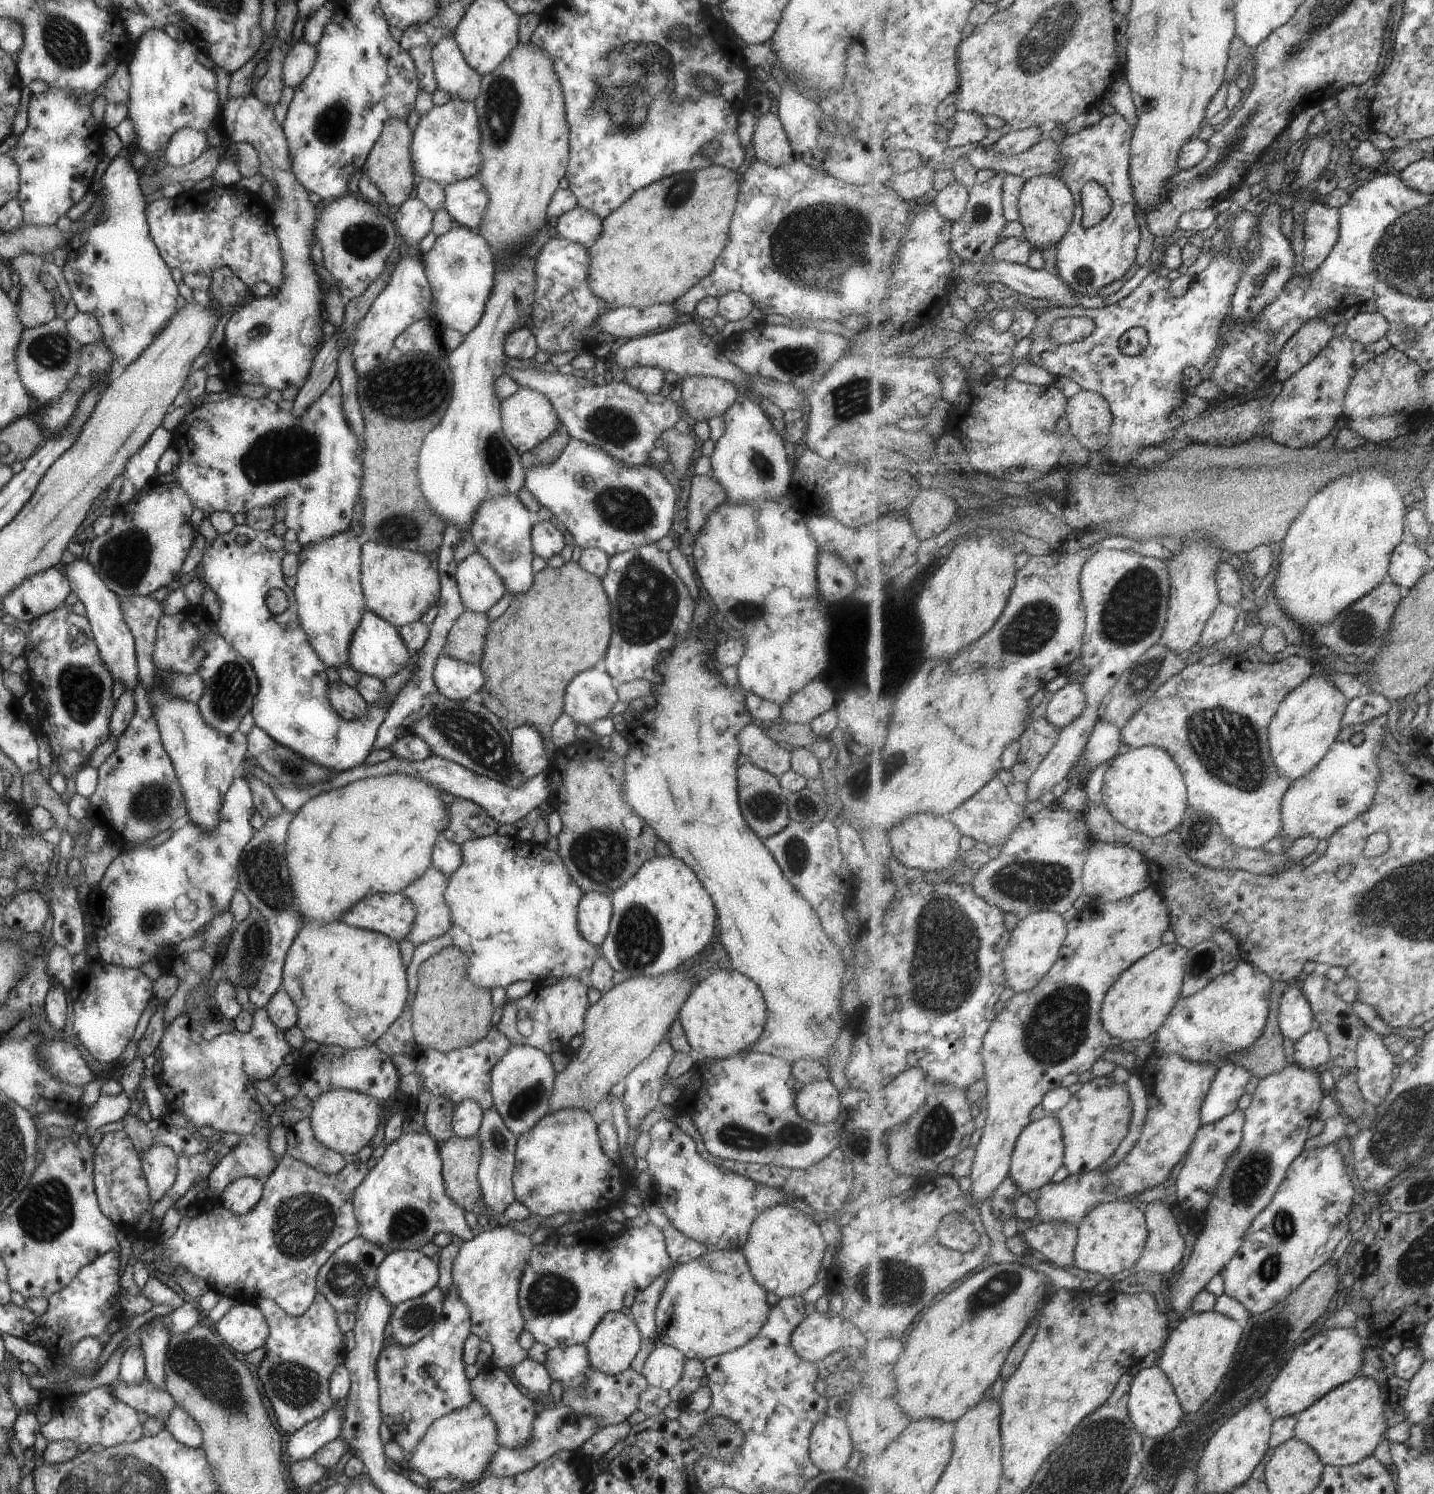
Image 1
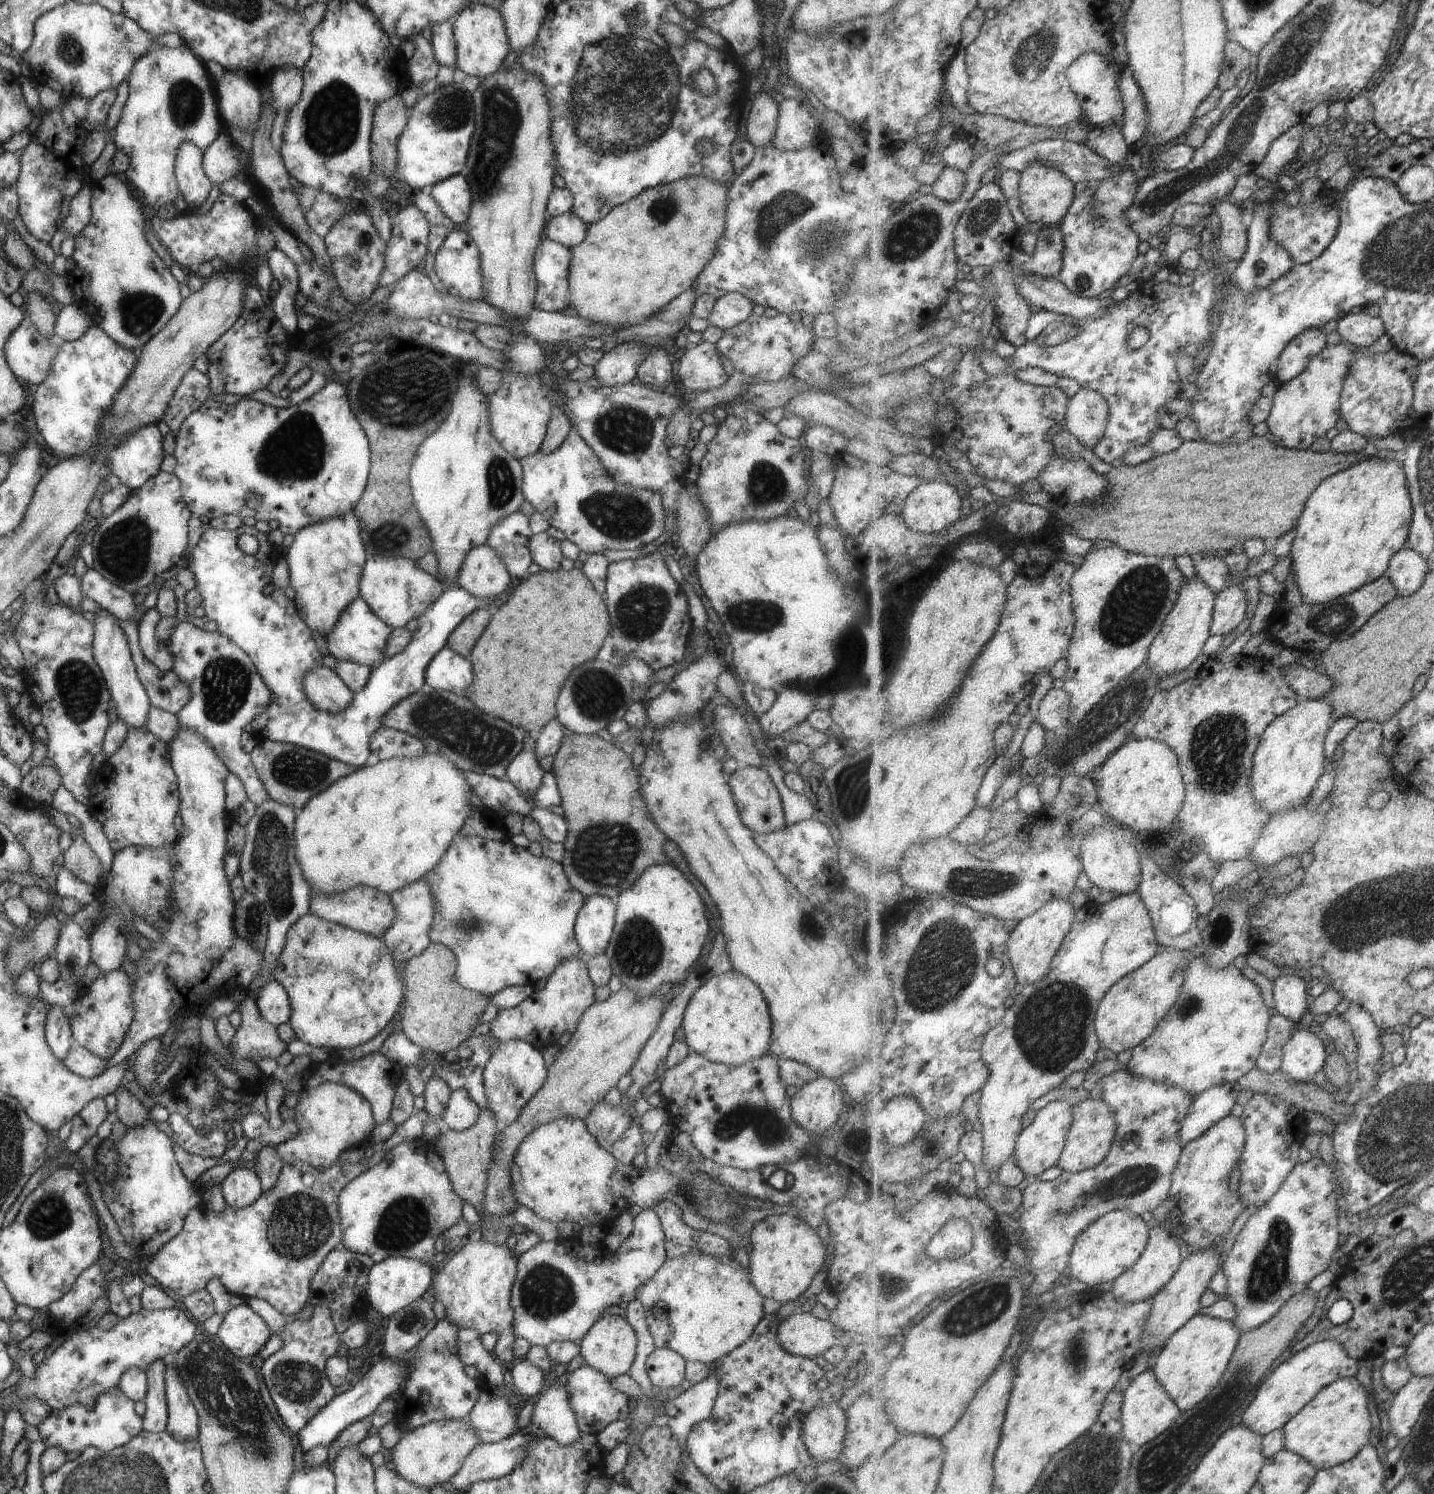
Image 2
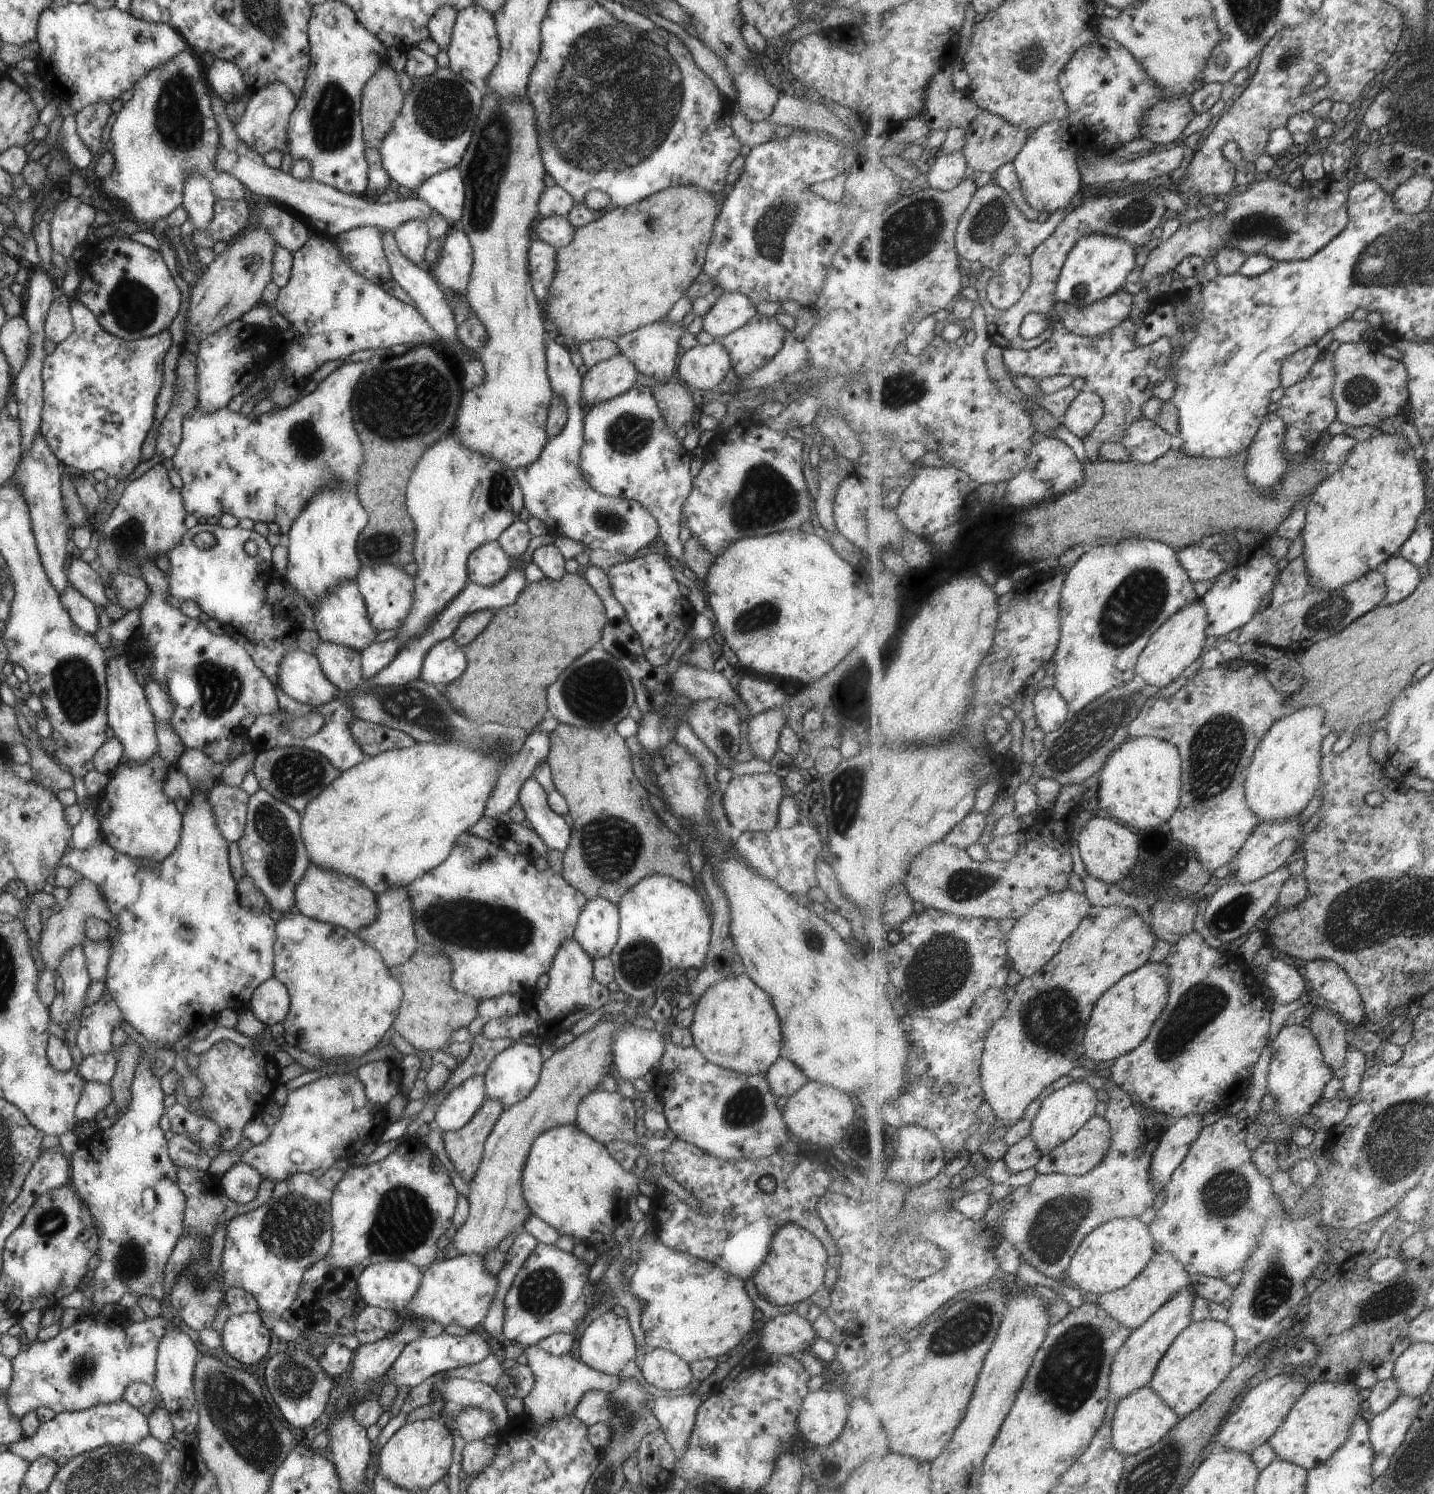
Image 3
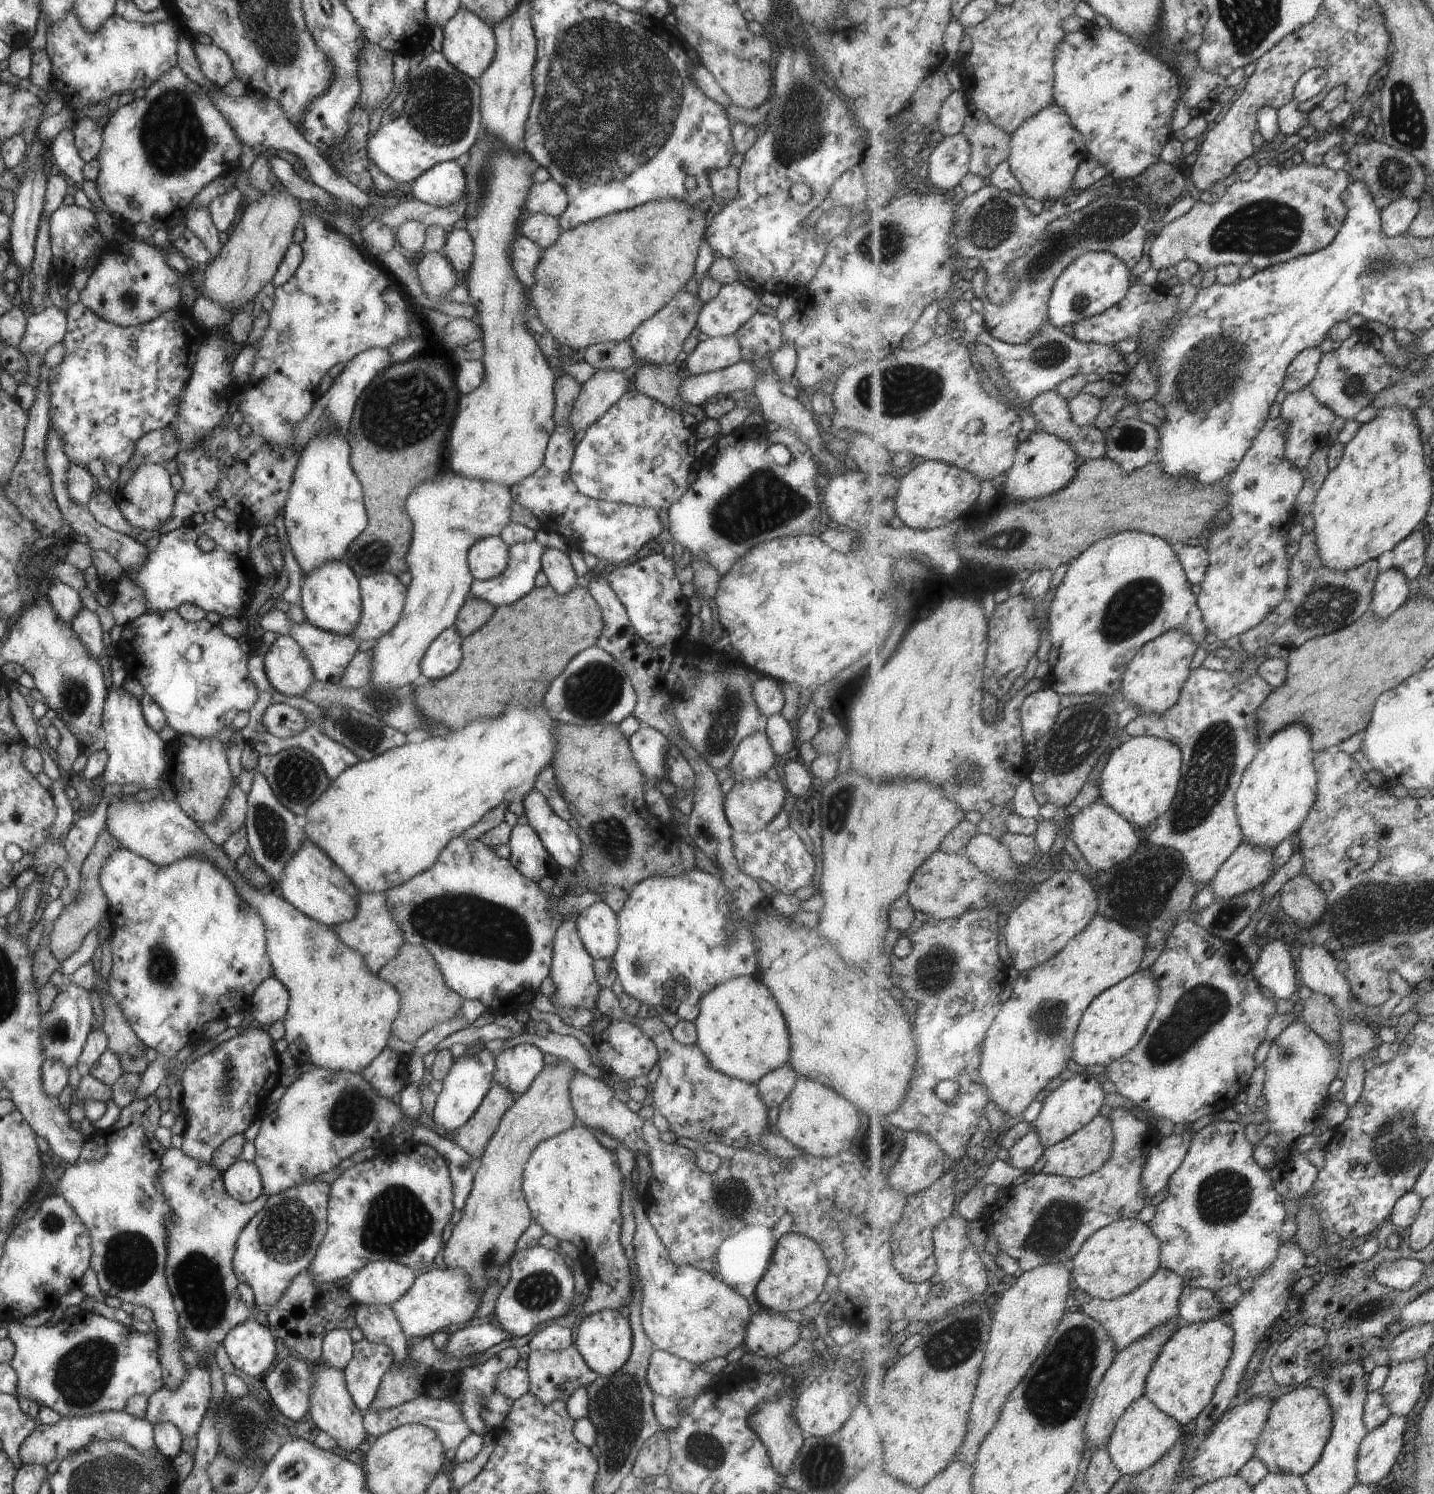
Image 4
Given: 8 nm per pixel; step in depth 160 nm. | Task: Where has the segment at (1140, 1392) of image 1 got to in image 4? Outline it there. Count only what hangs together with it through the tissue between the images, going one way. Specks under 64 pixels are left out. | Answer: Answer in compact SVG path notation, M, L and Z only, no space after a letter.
M1143 1396L1129 1406L1124 1417L1118 1422L1107 1450L1122 1475L1139 1474L1157 1465L1157 1462L1160 1462L1173 1446L1175 1447L1181 1431L1181 1424L1175 1418L1165 1414L1149 1398Z

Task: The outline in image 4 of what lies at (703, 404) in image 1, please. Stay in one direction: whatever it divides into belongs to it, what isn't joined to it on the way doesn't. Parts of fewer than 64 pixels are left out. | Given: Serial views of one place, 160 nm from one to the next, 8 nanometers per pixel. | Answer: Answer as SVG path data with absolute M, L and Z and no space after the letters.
M735 334L708 337L698 342L693 351L685 358L685 366L691 375L704 374L726 368L740 361L741 348Z

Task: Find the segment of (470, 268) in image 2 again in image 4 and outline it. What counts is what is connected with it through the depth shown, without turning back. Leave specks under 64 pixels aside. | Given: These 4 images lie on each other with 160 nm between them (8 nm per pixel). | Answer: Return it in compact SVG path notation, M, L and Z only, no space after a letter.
M456 226L446 234L441 253L459 276L468 273L473 261L473 240L464 227Z

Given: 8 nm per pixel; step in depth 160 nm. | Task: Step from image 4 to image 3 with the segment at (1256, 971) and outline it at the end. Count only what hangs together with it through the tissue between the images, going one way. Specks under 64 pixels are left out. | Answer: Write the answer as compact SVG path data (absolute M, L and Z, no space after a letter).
M1272 960L1266 967L1268 977L1265 982L1274 994L1275 1002L1281 1005L1291 1004L1297 1000L1307 1000L1307 982L1299 970L1285 960Z

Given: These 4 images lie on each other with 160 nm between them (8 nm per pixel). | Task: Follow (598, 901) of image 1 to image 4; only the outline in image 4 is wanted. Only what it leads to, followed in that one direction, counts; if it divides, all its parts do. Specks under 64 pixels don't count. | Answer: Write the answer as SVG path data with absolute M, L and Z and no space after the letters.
M603 902L590 905L576 916L581 944L591 959L612 959L617 947L617 920Z

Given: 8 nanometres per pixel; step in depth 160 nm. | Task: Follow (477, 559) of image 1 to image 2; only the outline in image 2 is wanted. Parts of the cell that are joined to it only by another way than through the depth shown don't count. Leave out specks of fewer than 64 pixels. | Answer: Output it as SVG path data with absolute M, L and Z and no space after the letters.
M483 544L465 554L454 585L477 598L492 598L501 594L510 580L499 554Z

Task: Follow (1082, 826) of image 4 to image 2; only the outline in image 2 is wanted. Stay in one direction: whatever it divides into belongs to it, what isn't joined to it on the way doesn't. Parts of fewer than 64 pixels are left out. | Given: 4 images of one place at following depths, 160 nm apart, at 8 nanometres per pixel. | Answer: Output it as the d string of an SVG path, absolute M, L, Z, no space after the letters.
M1105 822L1101 826L1094 826L1081 844L1081 858L1084 863L1084 872L1094 886L1105 888L1108 892L1129 895L1140 888L1142 882L1141 851L1135 846L1135 832L1128 827L1118 824L1112 826Z

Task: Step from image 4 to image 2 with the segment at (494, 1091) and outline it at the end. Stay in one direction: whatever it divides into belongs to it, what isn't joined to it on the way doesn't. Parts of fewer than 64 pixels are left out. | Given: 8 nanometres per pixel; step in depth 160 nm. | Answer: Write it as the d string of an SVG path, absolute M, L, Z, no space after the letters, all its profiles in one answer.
M481 1107L477 1119L471 1126L461 1131L447 1130L431 1143L435 1153L443 1160L453 1191L463 1202L471 1204L477 1212L483 1202L490 1153L500 1126L495 1114L489 1108Z

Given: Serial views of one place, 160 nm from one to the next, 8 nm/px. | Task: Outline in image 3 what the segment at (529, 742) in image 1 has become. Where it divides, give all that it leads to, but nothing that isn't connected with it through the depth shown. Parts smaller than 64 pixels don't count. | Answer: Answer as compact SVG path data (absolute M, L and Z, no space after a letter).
M531 776L521 783L517 801L525 818L548 849L564 852L569 846L569 826L547 806L546 798L543 787Z

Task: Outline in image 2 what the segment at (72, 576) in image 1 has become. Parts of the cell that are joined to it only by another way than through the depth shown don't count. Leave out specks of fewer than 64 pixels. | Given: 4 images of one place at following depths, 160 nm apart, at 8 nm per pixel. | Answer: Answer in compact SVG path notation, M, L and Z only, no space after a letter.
M97 607L94 616L92 656L103 676L111 698L111 705L115 706L117 720L125 722L125 726L129 730L146 728L147 712L149 712L151 706L148 703L143 686L139 683L125 634L119 628L116 619L103 608Z

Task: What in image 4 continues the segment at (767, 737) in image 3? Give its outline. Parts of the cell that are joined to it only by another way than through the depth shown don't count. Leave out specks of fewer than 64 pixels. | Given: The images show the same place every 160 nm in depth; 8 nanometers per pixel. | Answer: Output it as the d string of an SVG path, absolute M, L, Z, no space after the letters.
M764 732L745 736L726 765L734 782L764 777L775 762L775 755Z

